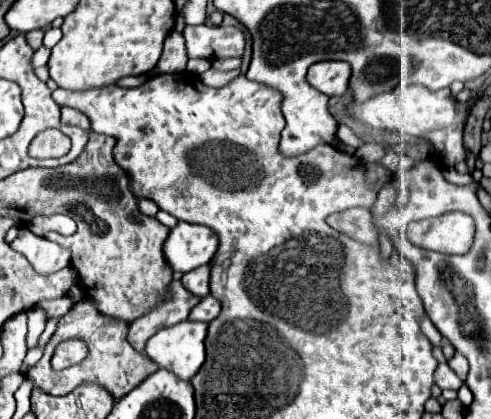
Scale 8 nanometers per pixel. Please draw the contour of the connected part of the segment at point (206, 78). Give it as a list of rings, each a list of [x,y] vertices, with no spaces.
[[[208,69],[200,75],[200,81],[208,87],[224,87],[226,83],[230,83],[234,77],[238,77],[240,71],[238,69],[232,69],[232,71],[216,71],[216,69]]]

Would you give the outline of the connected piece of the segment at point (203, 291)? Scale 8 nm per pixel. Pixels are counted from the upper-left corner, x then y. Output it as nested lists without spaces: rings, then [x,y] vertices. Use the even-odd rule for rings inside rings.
[[[202,265],[200,269],[194,269],[194,271],[184,273],[182,285],[184,285],[190,293],[194,293],[196,297],[206,297],[206,295],[210,293],[208,279],[210,279],[210,267],[208,267],[208,265]]]

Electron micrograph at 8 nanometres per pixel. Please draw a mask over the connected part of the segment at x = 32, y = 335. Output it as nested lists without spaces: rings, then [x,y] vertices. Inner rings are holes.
[[[34,307],[28,309],[26,315],[28,315],[28,337],[26,337],[26,345],[28,345],[28,349],[34,349],[36,343],[38,343],[40,333],[46,327],[46,315],[44,315],[42,309],[34,309]]]

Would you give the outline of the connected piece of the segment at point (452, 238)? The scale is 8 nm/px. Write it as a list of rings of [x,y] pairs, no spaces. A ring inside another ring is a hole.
[[[446,213],[434,219],[424,219],[410,223],[408,239],[414,245],[444,251],[444,253],[464,253],[472,245],[474,221],[464,213]]]

